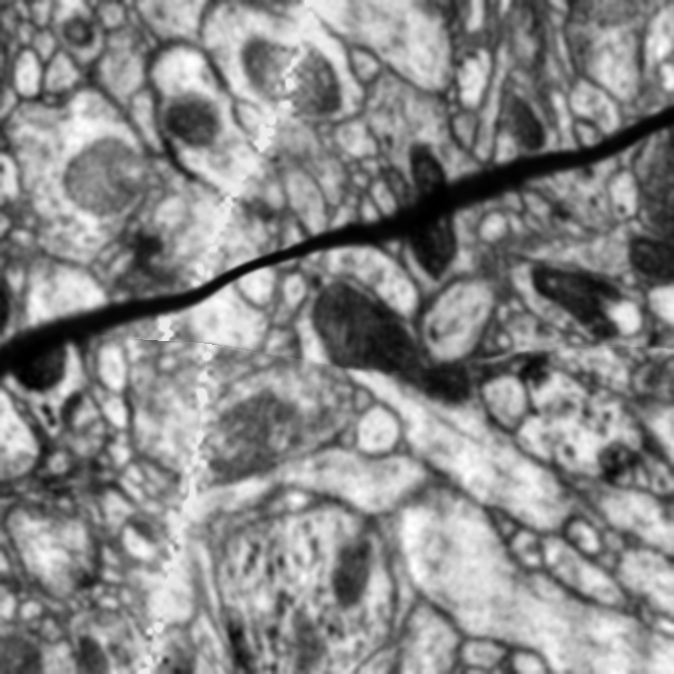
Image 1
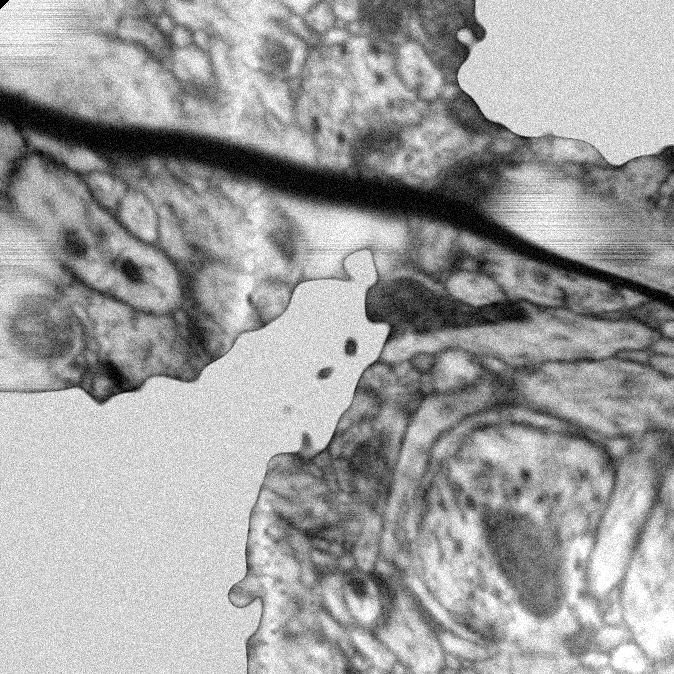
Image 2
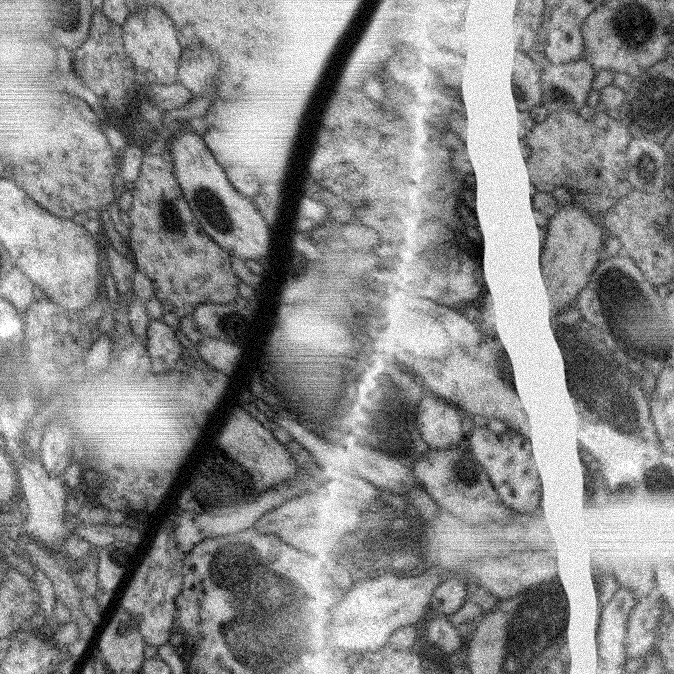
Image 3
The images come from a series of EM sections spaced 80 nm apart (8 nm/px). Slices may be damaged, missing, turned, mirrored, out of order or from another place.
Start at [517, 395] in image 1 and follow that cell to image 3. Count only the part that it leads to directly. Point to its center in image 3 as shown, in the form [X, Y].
[441, 425]

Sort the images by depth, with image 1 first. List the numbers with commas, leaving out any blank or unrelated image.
1, 2, 3

